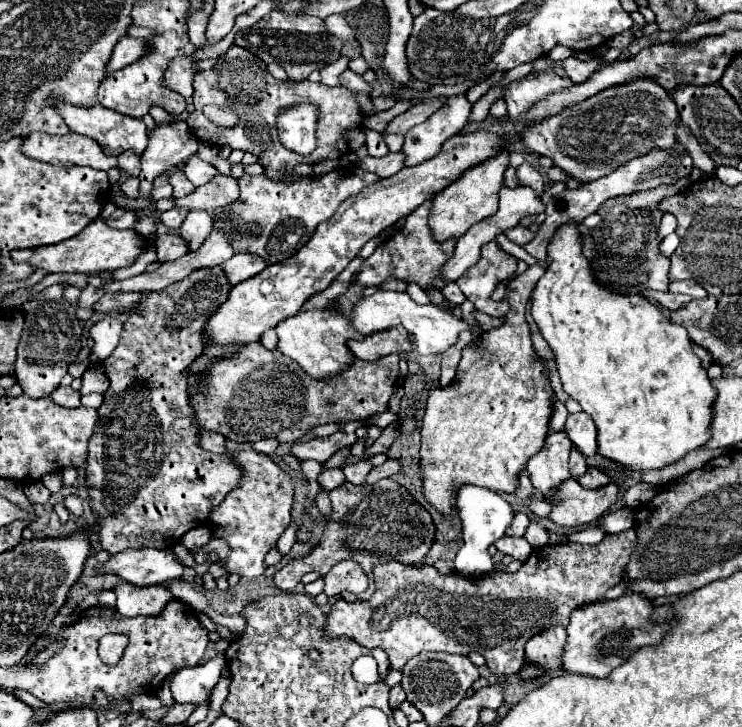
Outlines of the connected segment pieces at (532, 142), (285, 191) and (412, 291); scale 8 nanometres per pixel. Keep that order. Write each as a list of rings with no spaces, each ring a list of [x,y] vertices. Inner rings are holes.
[[[629,81],[629,85],[615,85],[613,89],[603,89],[601,93],[573,105],[573,111],[563,109],[557,115],[551,115],[539,123],[527,125],[521,139],[531,153],[553,159],[553,163],[559,169],[563,169],[569,177],[575,177],[577,181],[587,183],[619,169],[619,165],[625,165],[625,161],[631,161],[633,157],[641,157],[655,147],[671,149],[677,143],[677,137],[675,137],[677,125],[679,125],[677,105],[673,103],[671,95],[665,93],[661,85],[657,85],[657,81]]]
[[[359,165],[349,167],[349,171],[331,171],[327,175],[309,175],[309,177],[301,177],[299,181],[289,181],[289,179],[281,179],[281,181],[273,181],[267,175],[249,175],[245,173],[239,179],[239,187],[241,187],[241,195],[239,201],[233,203],[233,211],[237,213],[235,221],[227,225],[227,233],[231,237],[231,245],[235,249],[235,253],[255,253],[261,255],[267,263],[279,263],[283,259],[289,259],[291,255],[295,255],[315,233],[317,225],[321,221],[327,221],[335,209],[351,195],[359,193],[361,189],[369,187],[371,183],[379,181],[379,175],[361,169]]]
[[[408,283],[406,292],[416,303],[419,303],[421,305],[430,303],[430,299],[425,293],[425,291],[415,283]]]

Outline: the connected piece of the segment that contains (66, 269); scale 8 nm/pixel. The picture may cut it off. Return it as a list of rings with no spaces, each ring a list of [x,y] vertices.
[[[99,217],[97,221],[91,221],[77,237],[65,239],[57,245],[21,249],[21,251],[15,251],[11,257],[17,263],[27,261],[37,269],[45,269],[47,273],[95,273],[95,271],[129,267],[137,261],[139,255],[143,255],[149,249],[151,249],[151,239],[141,237],[133,229],[111,229],[105,223],[105,219]]]

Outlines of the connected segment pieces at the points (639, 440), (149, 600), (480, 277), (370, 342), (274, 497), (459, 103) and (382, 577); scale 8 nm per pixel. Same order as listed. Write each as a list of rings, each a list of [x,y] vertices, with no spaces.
[[[569,221],[557,229],[547,245],[547,271],[537,281],[531,297],[531,315],[557,359],[557,371],[565,393],[573,397],[597,425],[597,451],[633,471],[661,469],[705,445],[711,437],[711,405],[717,391],[691,349],[687,329],[671,323],[655,303],[641,295],[609,293],[609,289],[601,289],[581,247],[579,223]]]
[[[119,581],[113,591],[117,595],[117,611],[125,617],[159,615],[163,611],[163,607],[167,605],[167,601],[173,599],[173,595],[161,585],[135,587],[127,581]]]
[[[489,243],[481,247],[481,259],[473,269],[469,269],[463,277],[457,279],[457,285],[465,293],[473,305],[495,317],[503,317],[507,311],[499,311],[497,303],[491,301],[491,293],[497,283],[509,279],[517,269],[517,259],[507,255],[497,243]]]
[[[397,325],[397,329],[383,329],[383,333],[371,333],[369,337],[363,337],[361,341],[347,341],[351,353],[357,359],[363,361],[377,361],[379,357],[391,355],[391,353],[409,353],[413,347],[409,343],[409,335],[405,329]]]
[[[253,449],[235,451],[233,457],[243,467],[245,477],[239,487],[223,499],[221,505],[213,507],[209,517],[213,523],[213,535],[225,539],[231,545],[231,555],[227,561],[223,561],[223,569],[241,577],[259,577],[267,569],[265,555],[291,523],[293,477],[269,455],[257,453]]]
[[[453,95],[425,123],[415,125],[415,129],[411,129],[405,137],[405,165],[411,167],[431,159],[451,135],[459,133],[467,125],[471,109],[473,103],[467,95]]]
[[[635,529],[605,535],[603,541],[597,545],[581,545],[581,543],[545,545],[545,549],[543,547],[533,549],[531,557],[523,563],[523,567],[517,573],[511,575],[503,571],[493,571],[487,573],[483,579],[477,579],[477,583],[461,577],[459,573],[441,575],[431,565],[405,567],[397,561],[375,565],[373,597],[369,601],[357,601],[357,603],[347,603],[345,599],[335,601],[327,615],[323,637],[327,641],[347,637],[367,649],[381,647],[389,655],[389,663],[393,669],[403,669],[403,665],[421,651],[445,651],[457,655],[469,655],[471,651],[477,651],[487,659],[487,665],[495,675],[519,673],[527,665],[525,643],[529,641],[529,637],[535,637],[543,629],[551,629],[551,625],[567,627],[573,609],[579,609],[581,605],[601,599],[613,585],[621,583],[625,563],[629,563],[629,557],[633,555],[635,547],[637,547]]]

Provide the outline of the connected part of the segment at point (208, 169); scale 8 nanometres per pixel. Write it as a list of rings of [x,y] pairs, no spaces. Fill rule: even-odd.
[[[199,155],[189,157],[189,161],[187,161],[187,163],[183,163],[183,165],[181,165],[181,169],[183,169],[185,177],[187,177],[195,187],[209,183],[209,181],[215,177],[215,173],[217,173],[217,171],[215,171],[215,167],[213,167],[213,165],[209,165],[209,163],[205,163]]]

